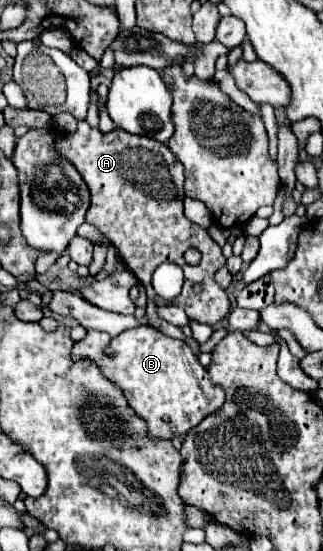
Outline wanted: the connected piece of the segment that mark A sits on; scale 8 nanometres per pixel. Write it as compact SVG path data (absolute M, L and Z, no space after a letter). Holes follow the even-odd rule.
M83 121L79 123L77 133L61 133L55 149L77 167L89 185L91 207L87 211L87 223L95 225L117 247L121 261L145 285L147 295L155 301L155 305L163 305L165 299L157 297L153 291L151 275L157 265L169 261L185 271L183 291L169 303L181 307L189 319L207 325L215 325L229 315L231 303L227 293L213 279L217 269L225 265L225 257L209 233L185 217L183 165L165 143L149 137L137 137L127 131L119 131L117 127L103 135L99 129L93 129ZM187 249L197 249L201 253L199 265L189 265L183 259ZM193 285L201 285L201 293L195 293Z

